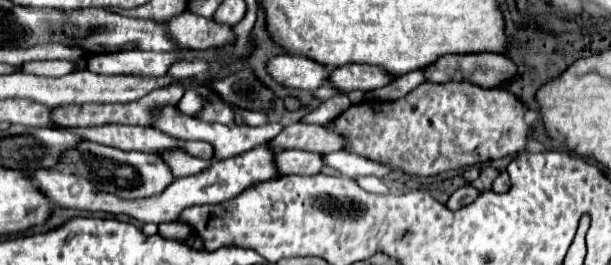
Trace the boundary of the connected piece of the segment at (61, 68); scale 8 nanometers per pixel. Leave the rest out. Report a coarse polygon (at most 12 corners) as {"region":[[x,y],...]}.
{"region":[[33,61],[23,71],[45,76],[73,73],[71,61]]}

